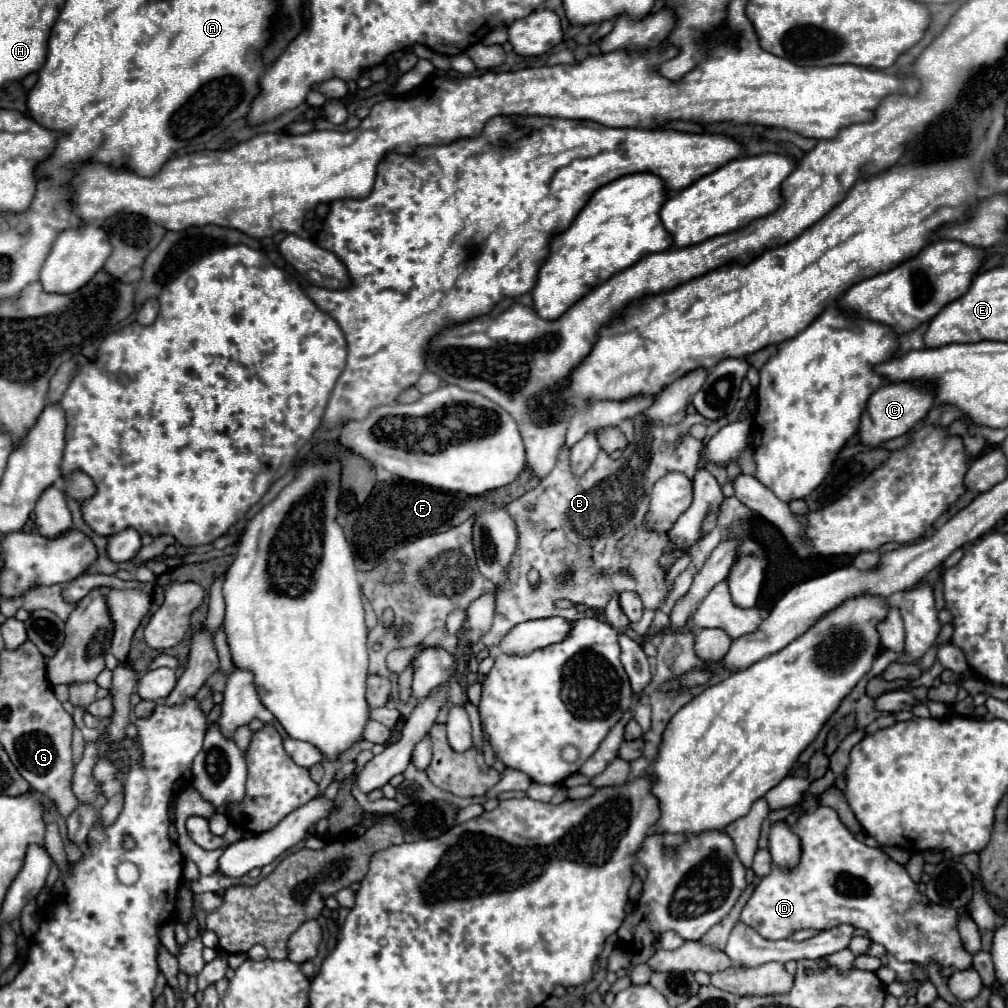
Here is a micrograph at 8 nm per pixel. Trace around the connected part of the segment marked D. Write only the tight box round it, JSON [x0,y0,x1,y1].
[739,806,973,970]

